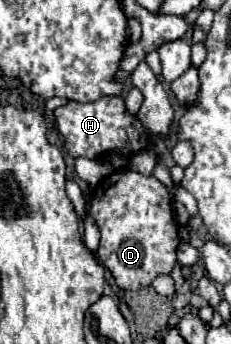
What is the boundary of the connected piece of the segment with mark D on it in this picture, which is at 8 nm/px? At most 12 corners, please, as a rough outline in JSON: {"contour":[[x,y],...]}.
{"contour":[[118,169],[90,203],[96,259],[124,291],[176,265],[170,191]]}

